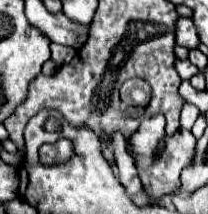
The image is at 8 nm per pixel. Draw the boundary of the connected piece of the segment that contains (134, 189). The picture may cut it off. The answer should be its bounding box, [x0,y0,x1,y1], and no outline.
[113,132,143,194]

